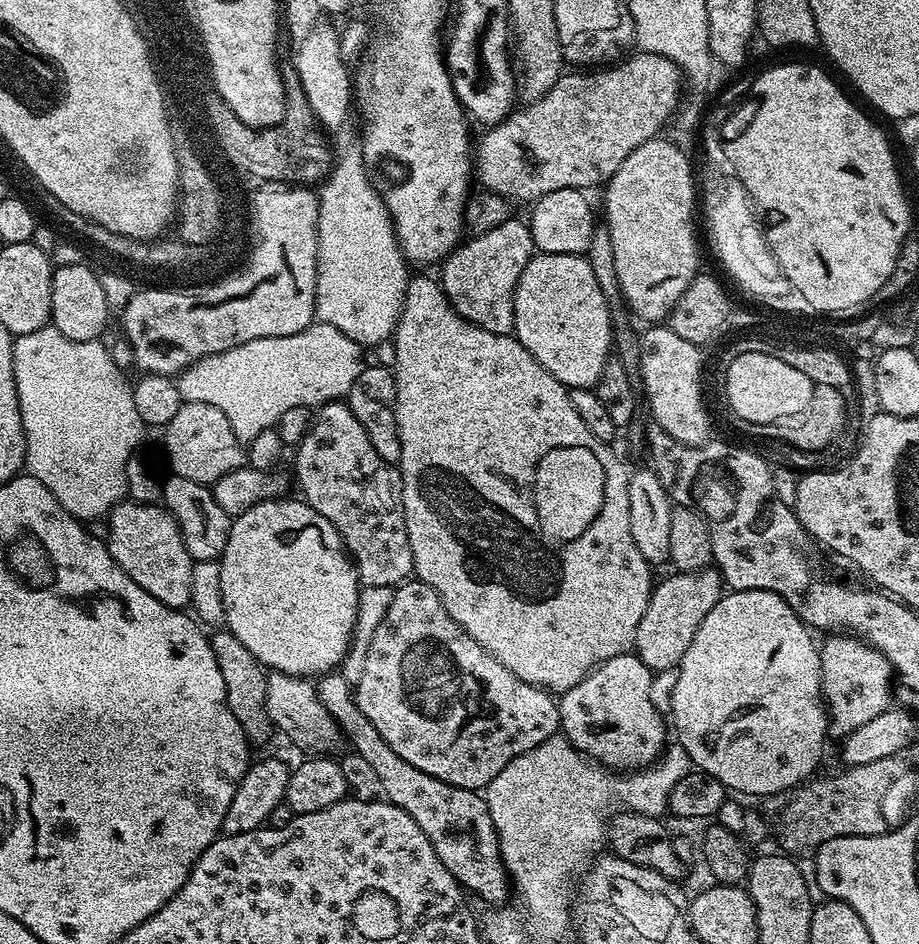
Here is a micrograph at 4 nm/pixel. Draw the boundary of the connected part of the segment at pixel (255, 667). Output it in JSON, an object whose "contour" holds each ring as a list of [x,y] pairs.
{"contour":[[[227,630],[215,631],[210,637],[211,649],[218,668],[222,673],[223,685],[226,686],[227,705],[234,718],[238,719],[243,728],[243,734],[249,745],[253,747],[266,743],[271,736],[274,736],[274,729],[266,714],[265,692],[267,673],[262,664],[250,654],[246,646],[242,646],[238,638],[234,638],[232,632]]]}

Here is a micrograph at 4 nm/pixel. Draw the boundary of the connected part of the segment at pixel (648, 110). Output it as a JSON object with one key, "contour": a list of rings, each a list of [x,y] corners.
{"contour":[[[637,51],[611,66],[572,73],[573,76],[561,74],[546,94],[527,103],[526,108],[517,107],[501,124],[489,127],[485,131],[488,133],[478,140],[474,148],[474,172],[487,191],[496,192],[513,202],[535,202],[546,194],[554,194],[554,190],[589,190],[595,184],[607,185],[618,166],[622,166],[622,162],[626,162],[638,146],[657,139],[663,133],[660,131],[664,123],[681,103],[680,68],[672,60],[658,54]]]}

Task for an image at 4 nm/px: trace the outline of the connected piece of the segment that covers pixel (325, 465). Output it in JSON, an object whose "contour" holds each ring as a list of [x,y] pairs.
{"contour":[[[325,402],[319,405],[311,417],[308,433],[304,435],[300,444],[295,445],[294,452],[296,452],[296,480],[294,476],[294,484],[295,487],[296,484],[300,487],[301,493],[299,492],[299,495],[304,503],[309,504],[318,514],[322,514],[322,518],[326,518],[326,522],[330,522],[334,526],[334,530],[338,530],[340,541],[344,543],[344,551],[352,557],[352,563],[356,565],[356,576],[359,578],[361,585],[366,587],[384,586],[395,589],[397,586],[405,583],[413,575],[413,571],[410,538],[406,534],[400,469],[397,465],[386,462],[382,458],[382,454],[378,454],[378,450],[374,450],[374,446],[370,446],[370,438],[366,438],[366,430],[362,430],[362,424],[358,422],[358,418],[354,418],[354,414],[348,409],[347,403]]]}

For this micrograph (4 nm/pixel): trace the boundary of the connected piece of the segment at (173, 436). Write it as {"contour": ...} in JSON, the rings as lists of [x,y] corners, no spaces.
{"contour":[[[183,401],[174,418],[164,426],[164,450],[166,460],[170,464],[169,471],[178,477],[187,478],[192,482],[207,484],[211,486],[223,474],[228,474],[232,470],[245,467],[247,463],[247,453],[242,442],[233,432],[233,427],[226,419],[226,414],[214,406],[212,403]]]}

